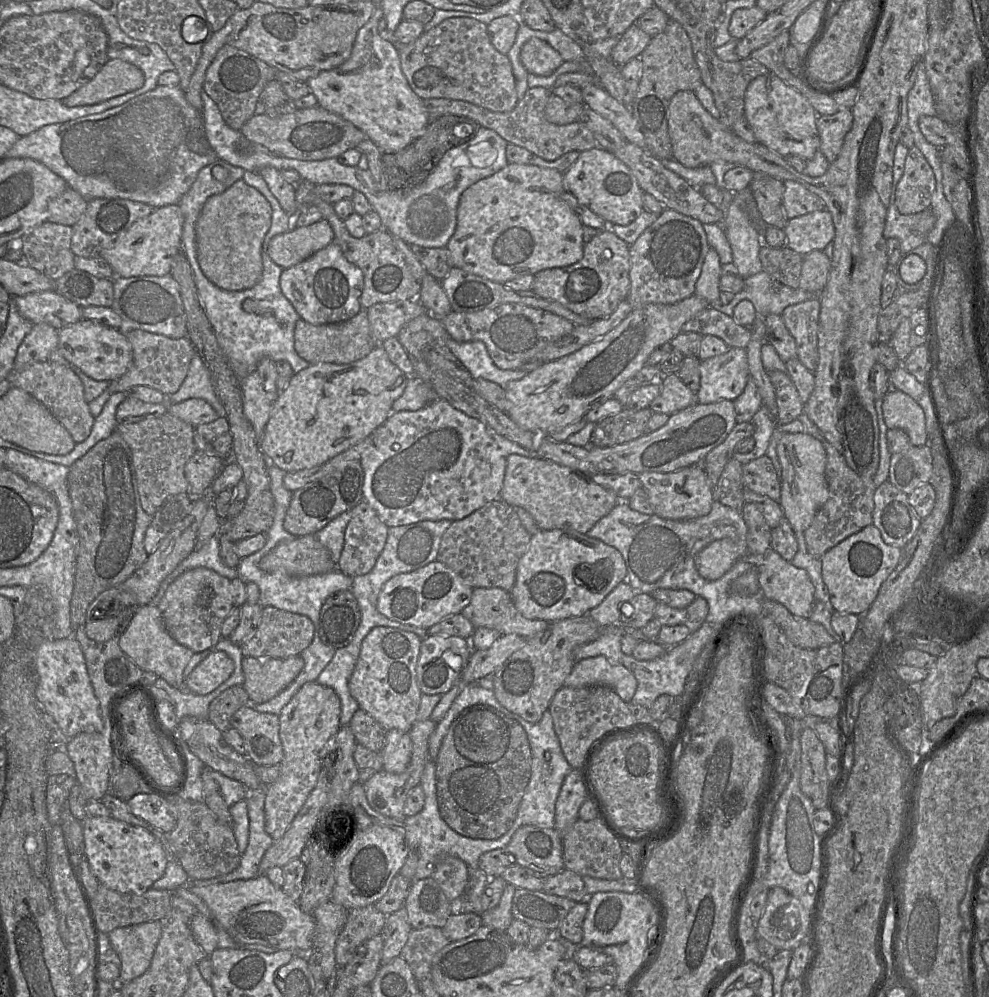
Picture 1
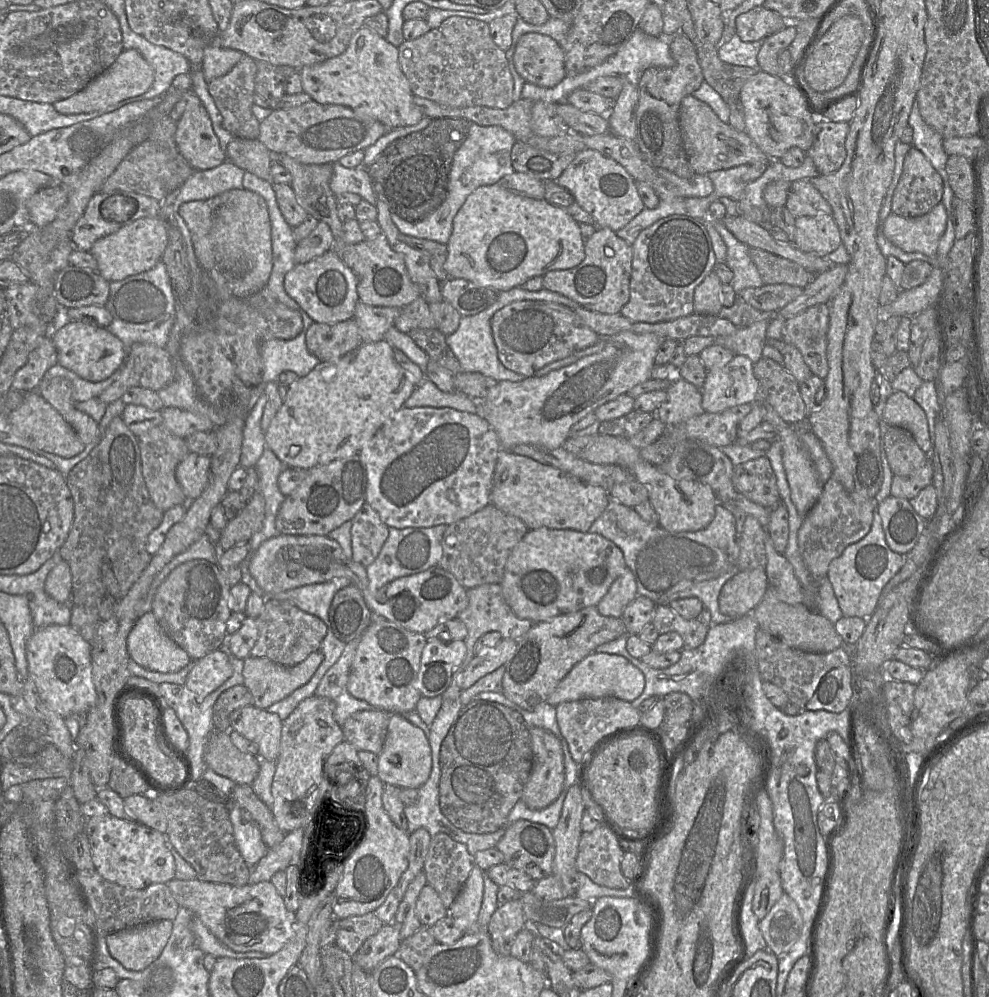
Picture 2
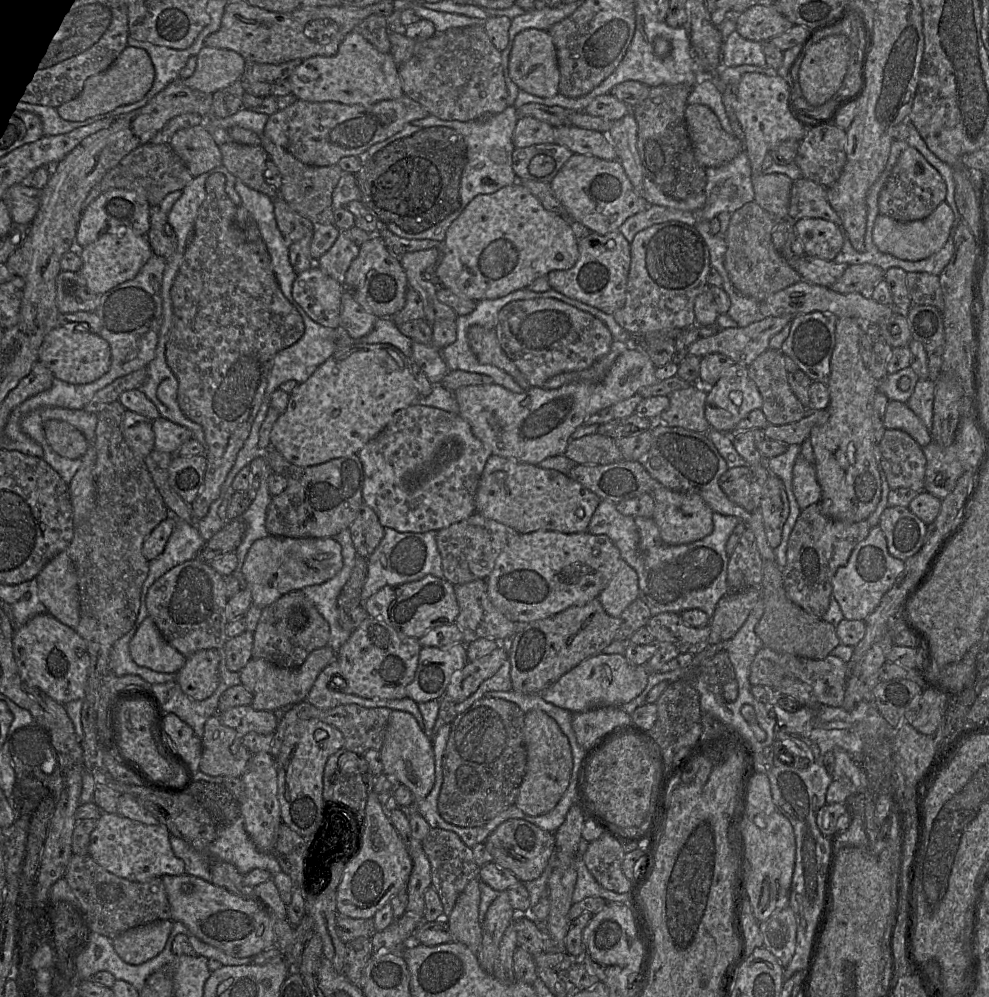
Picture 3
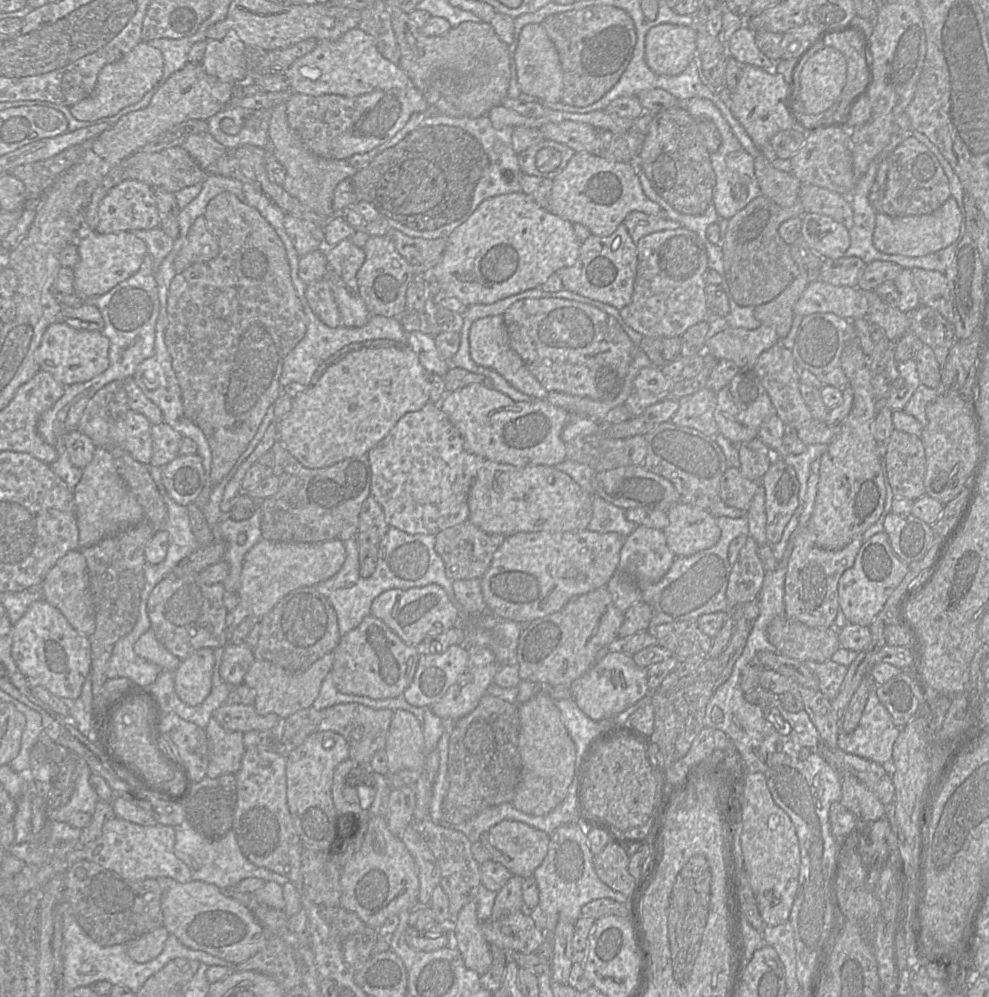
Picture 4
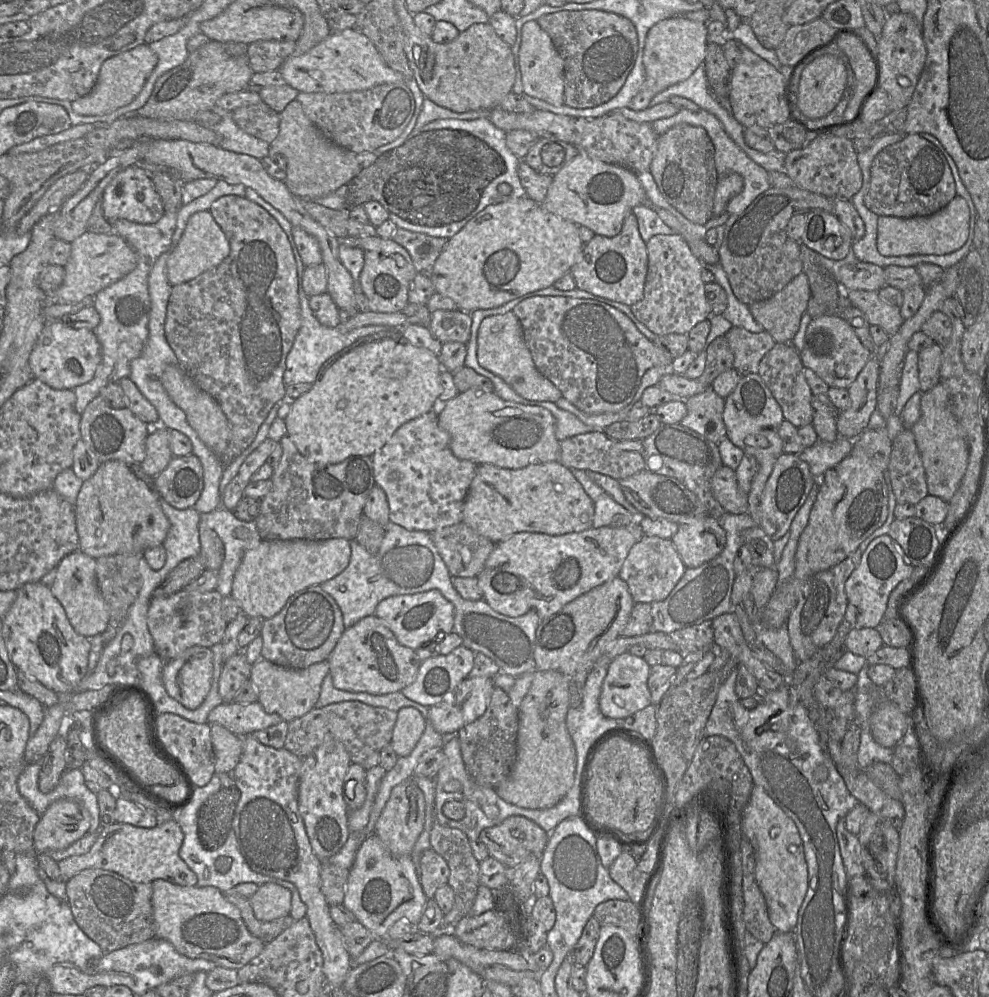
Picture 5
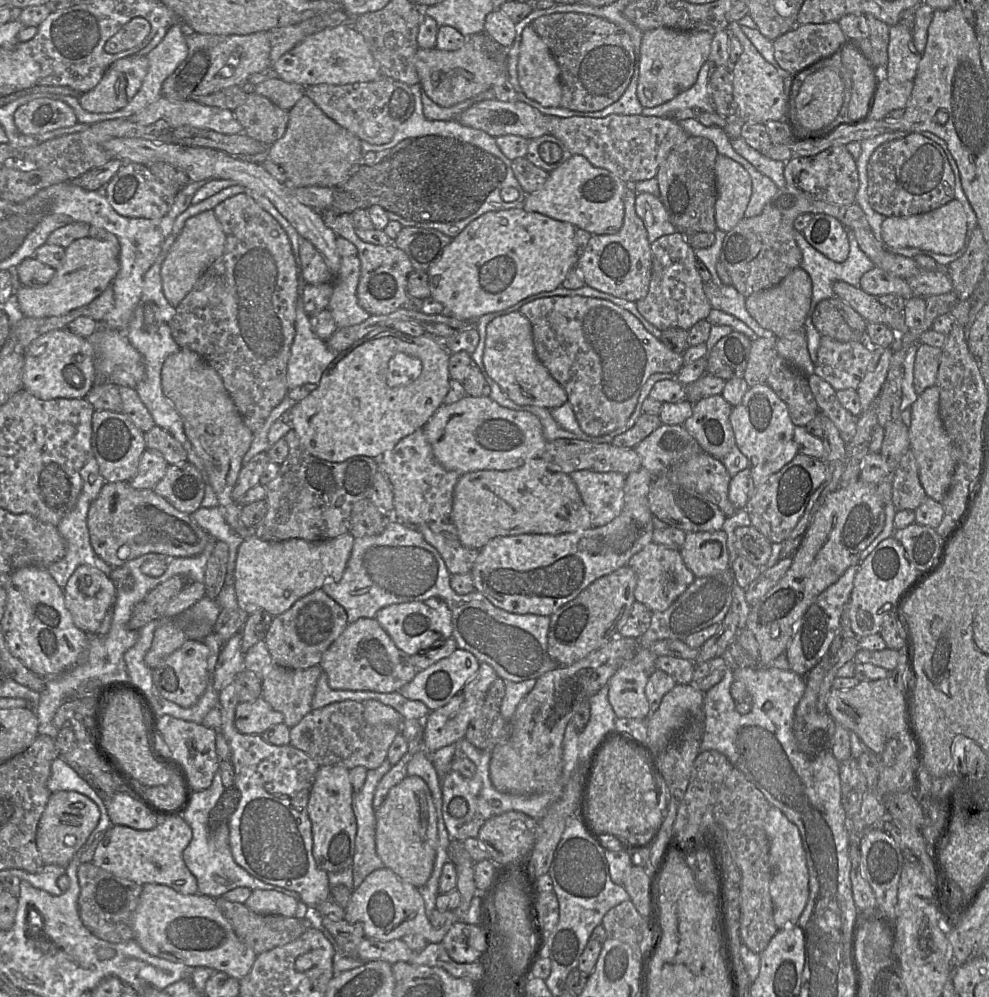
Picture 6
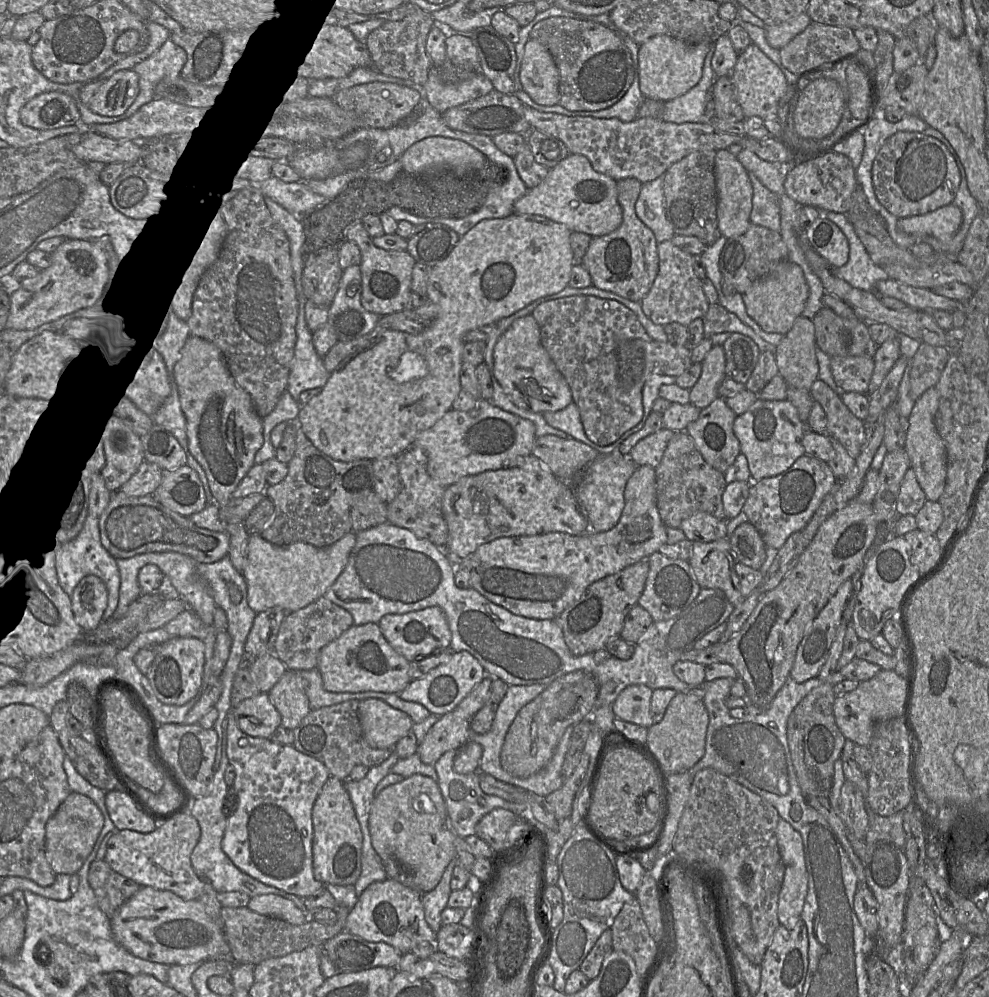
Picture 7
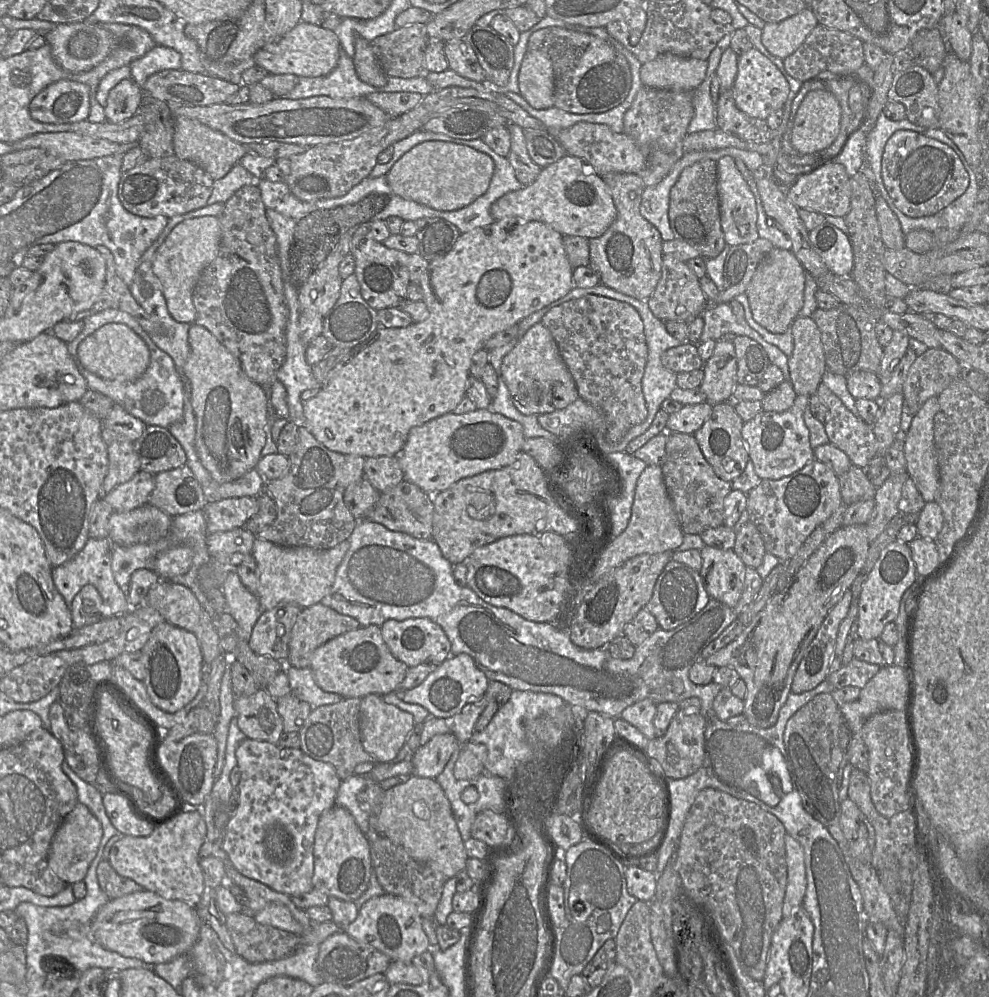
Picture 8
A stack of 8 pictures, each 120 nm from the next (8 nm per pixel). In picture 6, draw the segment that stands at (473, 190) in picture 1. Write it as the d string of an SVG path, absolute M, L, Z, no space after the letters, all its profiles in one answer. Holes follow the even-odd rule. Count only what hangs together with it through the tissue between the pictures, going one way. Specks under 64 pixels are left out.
M523 208L486 212L469 223L458 236L453 238L451 243L445 247L439 260L426 271L431 291L430 297L444 306L444 313L462 321L473 321L475 323L482 315L505 310L529 296L562 287L562 282L568 272L576 266L580 254L575 242L575 231L576 227L569 222L559 221L538 212L527 212Z

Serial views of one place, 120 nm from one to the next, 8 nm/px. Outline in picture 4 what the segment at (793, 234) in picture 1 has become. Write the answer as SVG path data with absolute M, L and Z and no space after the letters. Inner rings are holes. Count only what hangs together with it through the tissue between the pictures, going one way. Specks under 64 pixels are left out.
M805 213L801 237L811 250L823 258L844 257L850 246L849 230L827 215Z

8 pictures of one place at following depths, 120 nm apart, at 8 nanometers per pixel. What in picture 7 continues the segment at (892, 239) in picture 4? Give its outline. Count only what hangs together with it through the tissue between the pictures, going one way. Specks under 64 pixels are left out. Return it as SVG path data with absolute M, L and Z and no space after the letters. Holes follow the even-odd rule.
M950 203L924 215L899 218L897 227L908 234L927 234L947 241L957 233L962 221L961 209Z

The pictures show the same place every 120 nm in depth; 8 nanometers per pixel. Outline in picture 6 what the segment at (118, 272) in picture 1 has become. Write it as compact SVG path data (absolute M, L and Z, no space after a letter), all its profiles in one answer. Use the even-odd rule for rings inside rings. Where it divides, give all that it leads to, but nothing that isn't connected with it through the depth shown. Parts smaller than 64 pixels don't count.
M89 236L74 240L65 248L64 261L47 284L41 287L20 285L15 289L14 295L21 315L46 318L88 304L112 284L120 268L119 252L119 245L113 245L105 240Z

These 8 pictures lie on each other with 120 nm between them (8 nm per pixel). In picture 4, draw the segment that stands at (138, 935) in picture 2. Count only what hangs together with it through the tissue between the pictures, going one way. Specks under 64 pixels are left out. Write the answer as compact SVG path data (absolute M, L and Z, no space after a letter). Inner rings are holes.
M162 926L130 940L126 943L128 956L138 963L155 959L162 953L169 934Z

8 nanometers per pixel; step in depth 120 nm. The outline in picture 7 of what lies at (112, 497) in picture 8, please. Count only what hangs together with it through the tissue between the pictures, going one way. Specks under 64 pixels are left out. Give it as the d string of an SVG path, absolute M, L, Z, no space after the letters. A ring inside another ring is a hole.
M144 460L117 491L130 497L152 495L161 484L162 476L163 470L158 465Z

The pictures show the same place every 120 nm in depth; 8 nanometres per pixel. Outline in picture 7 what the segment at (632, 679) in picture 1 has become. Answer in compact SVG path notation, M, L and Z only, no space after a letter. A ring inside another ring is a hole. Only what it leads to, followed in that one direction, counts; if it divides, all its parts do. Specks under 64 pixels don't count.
M630 685L623 689L612 704L616 718L623 721L651 727L654 722L651 715L653 690L646 685Z

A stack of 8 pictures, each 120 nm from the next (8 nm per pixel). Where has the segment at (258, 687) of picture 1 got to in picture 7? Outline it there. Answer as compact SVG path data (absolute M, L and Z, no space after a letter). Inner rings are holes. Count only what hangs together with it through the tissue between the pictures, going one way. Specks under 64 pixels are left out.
M287 670L268 696L281 715L281 725L286 729L296 729L311 711L305 681L295 671Z

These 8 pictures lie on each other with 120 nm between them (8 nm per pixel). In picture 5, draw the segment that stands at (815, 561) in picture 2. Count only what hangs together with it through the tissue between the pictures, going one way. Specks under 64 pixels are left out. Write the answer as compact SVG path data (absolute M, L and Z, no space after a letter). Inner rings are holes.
M860 546L845 560L830 569L816 573L803 584L800 599L786 622L790 644L797 662L813 657L835 636L847 607L845 582L861 560L862 552L859 549Z

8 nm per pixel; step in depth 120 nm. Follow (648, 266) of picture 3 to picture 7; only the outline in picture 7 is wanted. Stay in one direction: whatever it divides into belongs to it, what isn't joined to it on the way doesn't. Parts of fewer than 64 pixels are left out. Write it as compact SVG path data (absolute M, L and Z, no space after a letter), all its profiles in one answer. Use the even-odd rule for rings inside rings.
M666 240L657 245L659 269L649 292L640 301L645 315L655 324L665 326L677 322L688 326L693 320L703 318L709 302L702 288L702 281L694 271L694 255Z

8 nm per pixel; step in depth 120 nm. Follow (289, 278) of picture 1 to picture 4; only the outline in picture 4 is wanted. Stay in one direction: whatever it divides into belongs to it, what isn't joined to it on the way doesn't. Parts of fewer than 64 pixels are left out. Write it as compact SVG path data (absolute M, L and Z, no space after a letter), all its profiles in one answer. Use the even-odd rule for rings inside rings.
M326 278L307 284L305 297L313 313L327 326L341 325L341 316Z

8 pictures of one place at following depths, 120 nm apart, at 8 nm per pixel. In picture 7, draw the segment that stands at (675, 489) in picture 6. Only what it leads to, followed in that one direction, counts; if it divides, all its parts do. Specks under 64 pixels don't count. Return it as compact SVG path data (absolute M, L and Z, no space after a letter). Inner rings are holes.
M696 512L682 521L680 529L686 539L694 542L713 542L727 537L727 521L707 512Z

